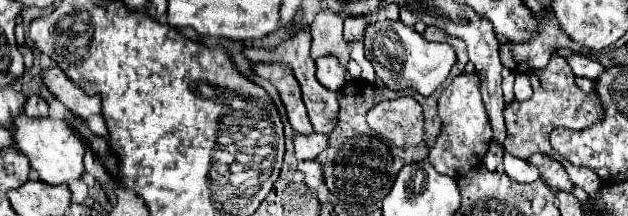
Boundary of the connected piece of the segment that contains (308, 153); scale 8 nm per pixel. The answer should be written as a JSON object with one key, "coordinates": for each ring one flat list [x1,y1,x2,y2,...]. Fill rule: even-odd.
{"coordinates":[[293,133,293,145,295,145,295,157,299,161,315,159,323,149,327,149,327,135,321,133]]}

